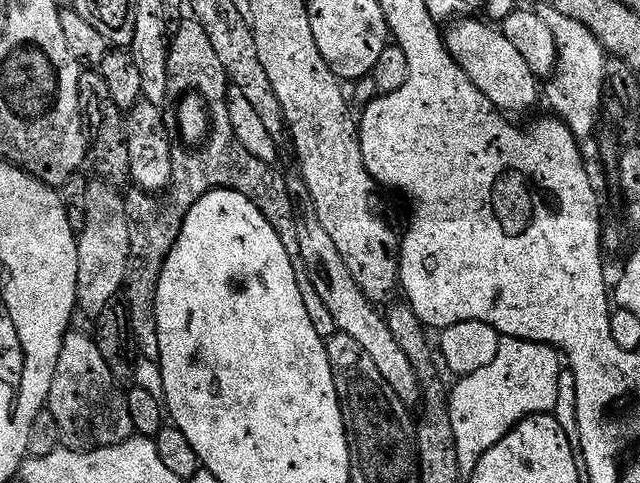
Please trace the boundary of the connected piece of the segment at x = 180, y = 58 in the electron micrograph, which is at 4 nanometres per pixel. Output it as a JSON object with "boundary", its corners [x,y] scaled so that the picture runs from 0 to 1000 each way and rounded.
{"boundary":[[[288,39],[281,54],[267,70],[266,91],[263,97],[263,197],[269,205],[281,205],[292,195],[306,195],[319,209],[320,217],[331,236],[328,242],[328,290],[323,294],[325,300],[325,325],[283,325],[277,323],[270,337],[270,362],[269,373],[272,381],[261,393],[259,406],[263,410],[258,416],[248,416],[250,408],[239,404],[236,398],[225,398],[223,391],[206,387],[205,393],[198,393],[194,418],[197,420],[197,445],[200,447],[200,460],[203,462],[203,536],[200,538],[200,551],[197,553],[197,578],[194,580],[194,596],[191,600],[192,621],[197,625],[200,642],[202,669],[206,675],[206,694],[211,712],[219,712],[219,731],[223,737],[234,741],[238,747],[248,749],[250,745],[250,720],[247,718],[247,669],[244,667],[244,605],[247,602],[247,578],[253,569],[253,553],[259,545],[259,536],[266,528],[266,520],[272,511],[272,503],[278,495],[278,487],[284,478],[288,468],[288,449],[297,437],[297,429],[303,429],[303,420],[309,420],[309,412],[316,412],[316,404],[322,404],[328,395],[336,391],[358,391],[359,395],[372,395],[378,404],[384,404],[384,412],[391,412],[391,420],[397,420],[397,429],[403,429],[403,437],[409,437],[409,445],[416,445],[416,453],[422,462],[422,470],[428,470],[428,478],[434,478],[434,495],[441,495],[441,505],[447,509],[447,520],[455,528],[458,536],[467,534],[469,522],[466,520],[466,470],[463,468],[463,433],[456,424],[456,412],[453,408],[453,395],[450,393],[450,371],[448,364],[441,356],[436,358],[436,348],[417,342],[406,329],[400,329],[391,321],[388,313],[373,300],[372,288],[367,284],[364,257],[359,255],[359,238],[356,236],[356,186],[359,182],[359,170],[353,155],[353,139],[347,139],[347,128],[341,122],[341,114],[334,108],[334,97],[328,97],[328,81],[322,72],[322,64],[316,64],[316,56],[309,50],[305,39]]]}

